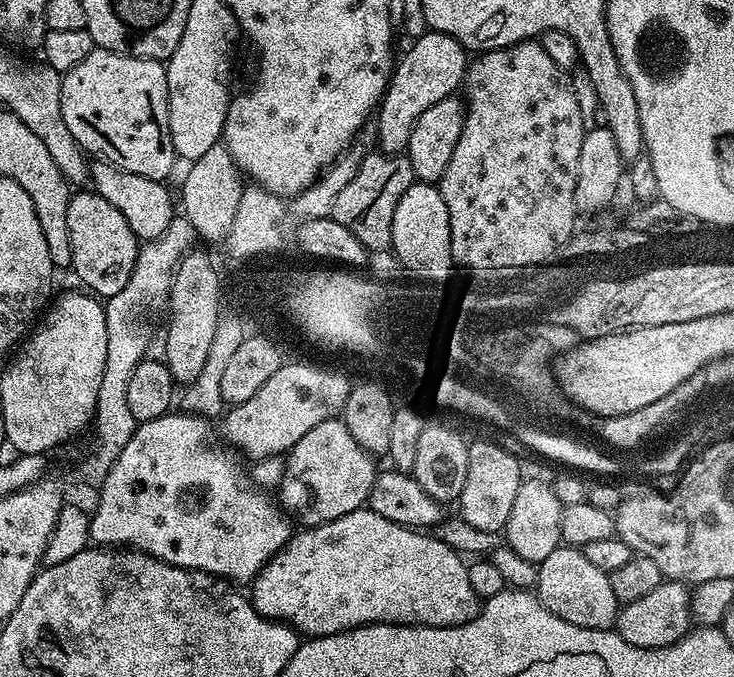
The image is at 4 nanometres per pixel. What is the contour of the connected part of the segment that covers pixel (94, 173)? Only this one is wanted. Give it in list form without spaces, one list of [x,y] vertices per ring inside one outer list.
[[[96,158],[90,164],[90,184],[99,196],[106,198],[126,218],[130,230],[134,230],[137,241],[143,242],[158,238],[165,233],[174,217],[174,196],[168,193],[168,184],[154,178],[142,178],[142,174],[130,174],[103,158]]]

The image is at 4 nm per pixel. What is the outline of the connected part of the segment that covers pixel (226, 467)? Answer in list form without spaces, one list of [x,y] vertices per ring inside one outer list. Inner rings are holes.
[[[169,410],[163,416],[137,423],[130,442],[99,485],[100,497],[88,522],[93,545],[131,548],[179,568],[209,572],[240,586],[251,585],[257,574],[288,545],[294,527],[277,497],[263,492],[252,481],[251,474],[244,469],[241,453],[212,441],[212,428],[208,424],[211,423],[205,417],[183,410]]]

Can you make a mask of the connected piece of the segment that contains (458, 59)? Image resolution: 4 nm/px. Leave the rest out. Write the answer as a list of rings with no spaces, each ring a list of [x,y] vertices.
[[[429,30],[409,44],[412,45],[405,50],[404,57],[395,61],[392,75],[388,77],[388,88],[374,116],[379,147],[389,154],[400,154],[407,149],[414,122],[418,122],[420,115],[430,110],[434,102],[442,102],[442,98],[453,95],[456,87],[465,83],[470,63],[469,53],[450,38],[450,34]]]

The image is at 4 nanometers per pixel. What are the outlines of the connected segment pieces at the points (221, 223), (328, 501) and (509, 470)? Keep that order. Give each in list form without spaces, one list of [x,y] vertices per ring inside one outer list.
[[[223,143],[210,146],[202,158],[191,161],[187,165],[188,173],[184,176],[184,185],[178,192],[178,204],[184,207],[182,216],[193,224],[197,237],[203,240],[223,242],[234,226],[234,218],[242,198],[245,181],[242,179],[240,167],[234,162],[230,150]]]
[[[340,418],[318,422],[314,430],[302,434],[286,459],[288,469],[280,484],[278,500],[289,513],[297,512],[304,526],[325,524],[365,507],[378,475],[373,453],[356,441]]]
[[[473,443],[470,451],[470,470],[458,501],[458,515],[461,520],[470,522],[470,526],[475,526],[478,530],[503,533],[522,483],[520,460],[514,453],[507,452],[496,444]]]

